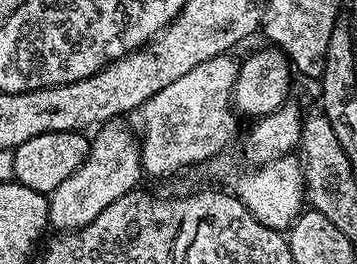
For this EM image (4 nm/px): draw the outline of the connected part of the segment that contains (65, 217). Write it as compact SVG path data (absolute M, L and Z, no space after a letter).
M116 119L106 122L94 130L95 138L89 141L87 158L49 195L51 216L49 225L55 231L74 231L89 224L109 203L121 199L136 188L135 185L145 177L141 141L131 134L127 125Z

